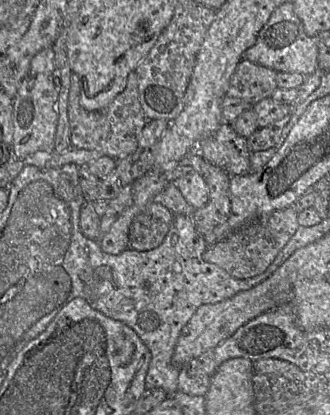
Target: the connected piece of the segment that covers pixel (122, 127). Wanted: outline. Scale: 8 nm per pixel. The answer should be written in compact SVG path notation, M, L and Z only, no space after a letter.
M131 72L125 89L106 107L87 111L80 104L80 84L78 77L72 73L68 93L68 121L72 147L97 151L102 156L123 159L134 153L139 144L142 129L148 120L142 111L138 93L138 78Z

